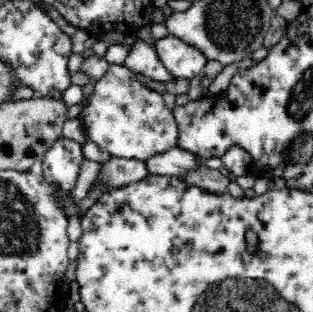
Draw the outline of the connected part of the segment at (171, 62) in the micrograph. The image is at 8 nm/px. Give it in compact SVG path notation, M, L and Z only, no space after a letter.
M167 35L154 42L156 53L164 68L174 79L189 79L200 74L208 59L201 50L175 35Z

